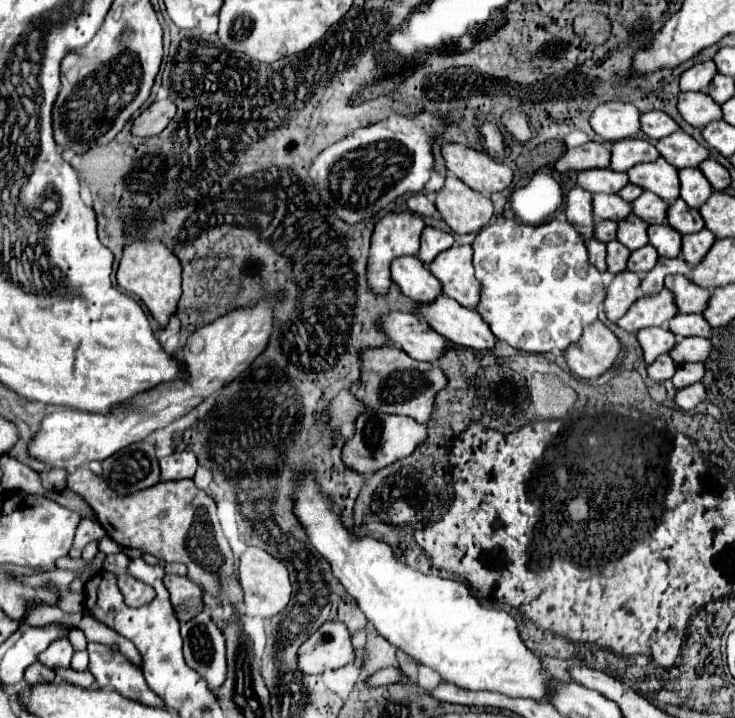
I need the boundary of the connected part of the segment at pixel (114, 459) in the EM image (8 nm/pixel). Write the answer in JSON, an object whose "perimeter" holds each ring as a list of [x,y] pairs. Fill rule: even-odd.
{"perimeter":[[[149,441],[133,443],[103,461],[103,479],[119,495],[131,495],[159,483],[155,447]]]}

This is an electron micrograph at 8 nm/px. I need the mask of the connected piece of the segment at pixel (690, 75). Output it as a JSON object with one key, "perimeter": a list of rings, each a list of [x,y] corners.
{"perimeter":[[[713,61],[697,63],[691,69],[683,71],[679,77],[679,89],[681,91],[705,91],[709,87],[709,81],[713,79],[717,71],[713,69]]]}

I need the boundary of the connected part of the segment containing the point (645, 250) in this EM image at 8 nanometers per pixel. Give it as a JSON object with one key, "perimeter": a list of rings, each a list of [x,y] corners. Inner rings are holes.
{"perimeter":[[[645,245],[637,251],[633,251],[627,259],[627,271],[633,271],[633,273],[645,273],[649,269],[653,269],[653,265],[657,263],[657,251],[651,247],[651,245]]]}

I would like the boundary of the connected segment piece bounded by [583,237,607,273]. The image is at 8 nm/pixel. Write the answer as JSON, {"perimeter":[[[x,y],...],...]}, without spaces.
{"perimeter":[[[583,237],[587,253],[589,253],[589,263],[595,265],[601,273],[605,273],[607,265],[605,265],[605,245],[601,245],[601,241],[593,239],[593,237]]]}

